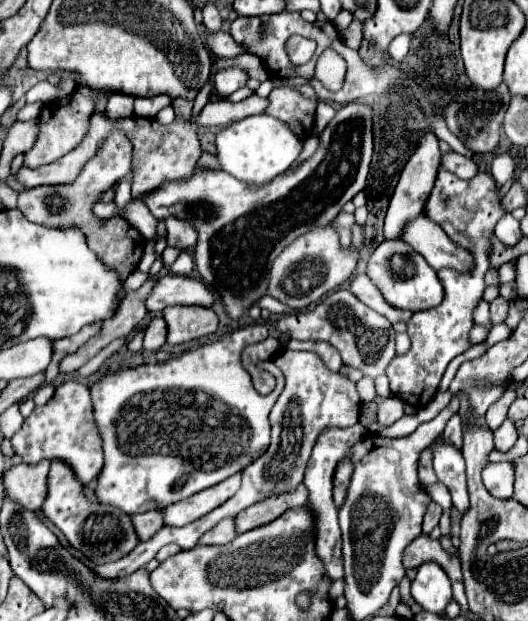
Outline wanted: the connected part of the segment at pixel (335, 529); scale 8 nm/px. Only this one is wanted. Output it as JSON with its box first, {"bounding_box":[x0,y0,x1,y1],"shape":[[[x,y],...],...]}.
{"bounding_box":[303,423,367,579],"shape":[[[359,423],[353,425],[353,427],[347,427],[347,429],[343,429],[343,427],[325,427],[325,431],[317,437],[317,443],[313,447],[311,459],[309,459],[307,469],[305,469],[303,483],[309,489],[307,505],[315,511],[315,517],[317,517],[317,555],[323,559],[327,575],[331,579],[343,579],[343,575],[345,575],[343,573],[343,553],[341,553],[341,531],[339,531],[339,523],[337,523],[337,507],[331,499],[333,471],[335,471],[337,463],[347,457],[349,447],[353,443],[357,443],[359,439],[363,439],[365,433],[367,431]]]}

